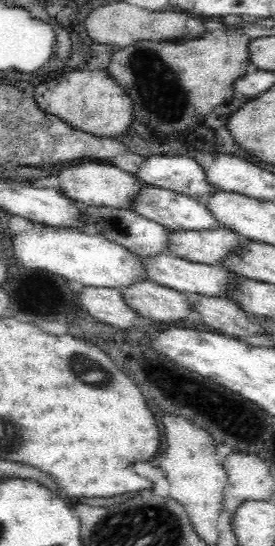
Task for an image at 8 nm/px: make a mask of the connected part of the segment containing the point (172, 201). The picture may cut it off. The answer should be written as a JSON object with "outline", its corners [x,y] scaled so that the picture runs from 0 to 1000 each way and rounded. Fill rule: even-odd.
{"outline":[[[520,344],[480,377],[509,396],[596,412],[622,425],[745,427],[807,418],[738,370],[593,344]]]}

